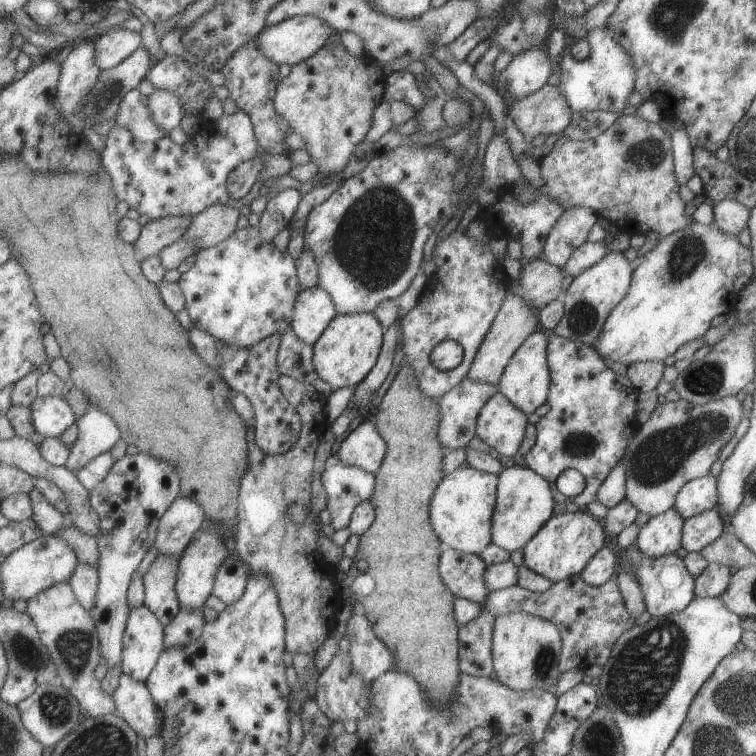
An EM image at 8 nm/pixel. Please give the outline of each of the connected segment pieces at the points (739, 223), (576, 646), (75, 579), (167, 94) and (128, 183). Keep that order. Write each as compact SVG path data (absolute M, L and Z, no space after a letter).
M723 199L716 203L710 203L710 205L714 216L713 223L720 231L737 238L737 234L746 228L750 209L744 207L740 202Z
M579 575L551 583L551 586L542 593L525 590L517 584L489 591L481 608L494 617L507 613L524 612L552 622L560 634L561 646L558 660L561 672L565 672L569 668L585 669L590 664L602 667L610 655L611 645L614 645L615 640L634 625L634 620L625 608L616 580L609 579L598 587L592 587L583 582Z
M79 561L78 567L75 567L75 572L69 581L81 604L92 611L96 605L100 585L99 569L95 565Z
M154 88L154 93L150 95L150 109L155 122L167 132L177 128L185 115L182 98L167 89Z
M243 109L224 114L219 120L212 120L209 130L203 126L199 134L189 136L183 145L176 144L168 136L157 143L146 143L132 138L127 127L115 123L106 137L105 149L101 154L105 168L111 173L119 200L129 204L131 211L145 214L151 221L182 214L194 217L213 205L227 205L236 209L251 206L253 200L259 198L259 193L253 194L251 190L242 199L235 199L230 196L229 190L229 178L235 168L261 152L251 115Z

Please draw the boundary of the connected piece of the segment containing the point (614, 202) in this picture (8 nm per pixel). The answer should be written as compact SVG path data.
M619 114L619 116L611 123L611 126L606 128L595 138L585 139L584 141L574 141L568 136L563 135L552 139L552 141L553 142L550 142L550 145L552 145L551 150L549 150L547 154L541 156L538 160L540 175L544 180L541 188L534 189L532 186L529 186L529 183L527 182L514 182L512 185L507 186L512 188L511 196L513 196L519 204L529 204L535 202L541 195L547 195L551 200L559 203L559 206L562 206L563 209L569 208L573 205L590 208L595 214L597 214L598 218L604 218L609 223L614 224L619 232L625 232L628 235L631 233L643 233L644 235L647 235L648 232L657 232L660 238L674 233L676 230L681 230L681 228L685 228L685 226L693 222L691 216L687 217L683 214L683 212L685 212L685 204L681 201L681 198L679 198L679 194L677 193L679 185L673 174L672 142L669 135L667 136L667 134L665 134L659 123L647 122L635 114Z

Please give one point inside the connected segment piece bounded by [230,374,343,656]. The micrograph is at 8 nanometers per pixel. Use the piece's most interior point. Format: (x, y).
(268, 539)

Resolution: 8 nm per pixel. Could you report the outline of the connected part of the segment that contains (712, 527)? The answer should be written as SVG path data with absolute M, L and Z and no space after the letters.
M713 508L686 518L682 526L682 547L687 552L699 553L723 532L723 521Z

